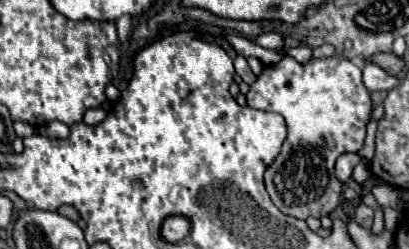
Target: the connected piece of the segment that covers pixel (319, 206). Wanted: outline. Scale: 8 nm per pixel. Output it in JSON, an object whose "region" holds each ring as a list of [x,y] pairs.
{"region":[[[287,55],[279,63],[267,65],[263,69],[263,73],[257,77],[257,81],[251,85],[247,93],[247,105],[261,111],[281,113],[287,123],[289,133],[281,147],[281,153],[265,171],[265,187],[275,207],[281,213],[297,219],[307,219],[309,215],[329,215],[339,205],[343,191],[343,183],[335,177],[335,161],[343,153],[361,151],[365,143],[367,123],[371,121],[373,101],[367,87],[363,85],[361,69],[341,55],[333,55],[327,59],[313,57],[309,63],[297,63],[293,57]]]}

